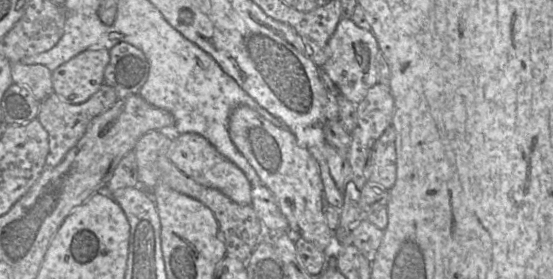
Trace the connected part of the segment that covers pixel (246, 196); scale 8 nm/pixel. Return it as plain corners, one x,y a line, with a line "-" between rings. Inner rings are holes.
196,133
174,135
170,146
169,159
185,175
199,184
219,190
239,205
251,204
252,184
233,162
221,155
203,136

